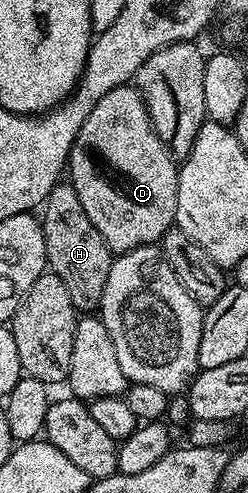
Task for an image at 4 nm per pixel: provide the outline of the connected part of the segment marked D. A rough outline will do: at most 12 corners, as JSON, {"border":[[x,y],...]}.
{"border":[[135,85],[94,104],[66,174],[113,255],[159,243],[178,162]]}

